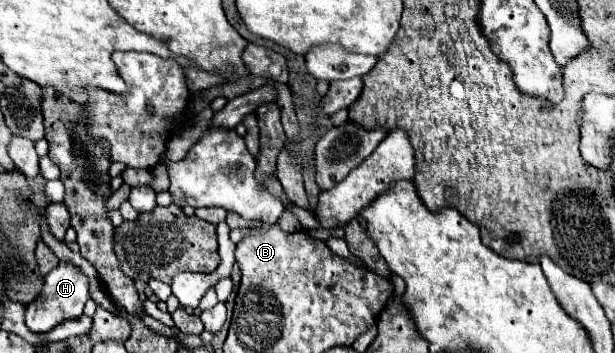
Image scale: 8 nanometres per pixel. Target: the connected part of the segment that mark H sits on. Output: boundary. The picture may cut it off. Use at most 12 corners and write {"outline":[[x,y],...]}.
{"outline":[[59,263],[25,323],[47,333],[77,319],[89,299],[89,277]]}

